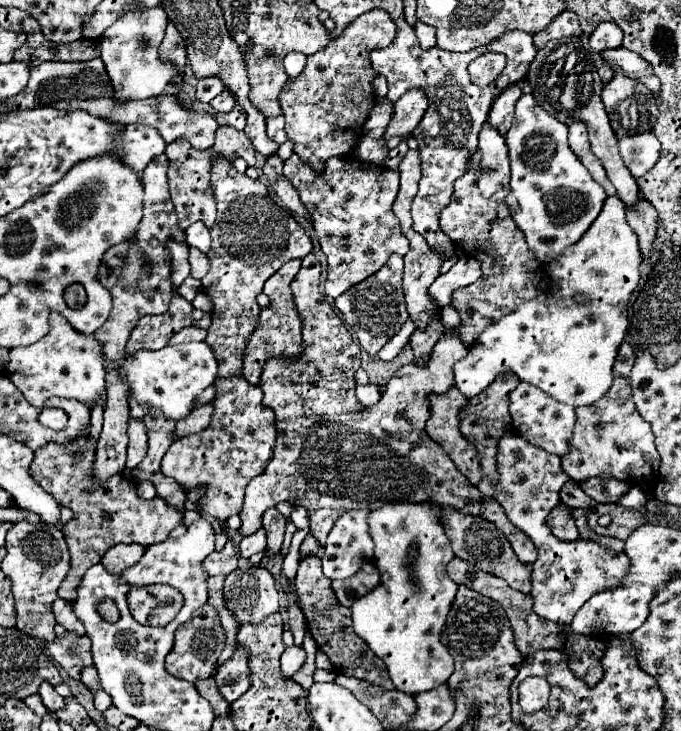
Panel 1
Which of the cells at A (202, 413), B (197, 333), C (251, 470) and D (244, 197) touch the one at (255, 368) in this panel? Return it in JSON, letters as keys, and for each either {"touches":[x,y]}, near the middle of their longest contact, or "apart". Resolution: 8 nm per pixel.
{"A":"apart","B":"apart","C":{"touches":[249,381]},"D":{"touches":[247,340]}}

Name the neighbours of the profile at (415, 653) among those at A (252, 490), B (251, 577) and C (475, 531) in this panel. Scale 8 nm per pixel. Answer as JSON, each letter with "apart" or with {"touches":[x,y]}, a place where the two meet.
{"A":{"touches":[411,501]},"B":"apart","C":{"touches":[446,533]}}

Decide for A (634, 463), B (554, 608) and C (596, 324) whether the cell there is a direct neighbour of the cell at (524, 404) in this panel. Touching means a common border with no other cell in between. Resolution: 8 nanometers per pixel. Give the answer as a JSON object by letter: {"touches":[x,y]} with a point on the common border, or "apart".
{"A":{"touches":[573,432]},"B":{"touches":[537,445]},"C":{"touches":[548,392]}}

